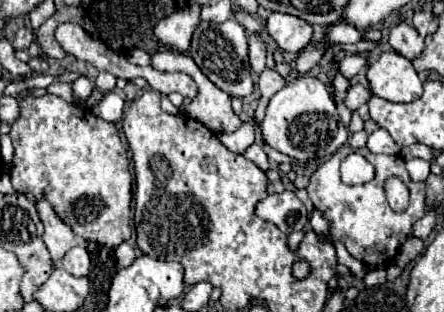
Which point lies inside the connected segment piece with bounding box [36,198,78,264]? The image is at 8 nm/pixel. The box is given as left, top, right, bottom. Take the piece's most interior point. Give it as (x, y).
(58, 238)

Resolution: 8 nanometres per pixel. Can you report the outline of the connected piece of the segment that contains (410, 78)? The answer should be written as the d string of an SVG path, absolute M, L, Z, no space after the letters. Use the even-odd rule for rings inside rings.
M384 52L374 60L366 72L372 94L390 100L408 104L420 98L422 80L418 78L410 60L398 52Z

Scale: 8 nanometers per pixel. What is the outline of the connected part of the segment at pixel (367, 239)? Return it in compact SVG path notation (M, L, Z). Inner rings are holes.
M342 146L328 162L324 162L322 166L318 166L318 170L310 176L310 184L308 184L308 196L314 202L316 208L320 208L324 212L324 216L332 222L332 234L334 238L342 240L346 250L350 252L350 256L354 256L358 262L362 262L366 268L386 268L390 262L394 262L394 258L398 256L402 244L414 236L412 234L412 226L416 220L420 220L428 206L426 206L426 194L424 194L424 182L412 182L406 168L404 168L404 160L394 154L372 154L368 148L360 148L360 150L352 150L350 146ZM352 154L364 154L364 158L376 168L376 176L360 186L344 186L340 180L340 162ZM390 176L398 176L410 190L410 206L404 212L394 212L388 202L386 202L386 194L384 194L384 180Z

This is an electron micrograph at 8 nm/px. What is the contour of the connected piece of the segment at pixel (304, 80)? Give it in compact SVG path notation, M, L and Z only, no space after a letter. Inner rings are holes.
M312 76L296 78L270 98L266 106L266 116L262 120L262 136L266 144L270 144L274 150L296 160L328 158L348 138L346 132L340 132L340 116L326 84Z

